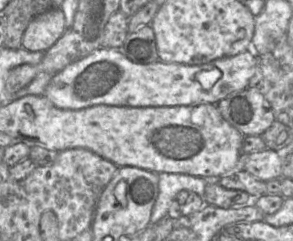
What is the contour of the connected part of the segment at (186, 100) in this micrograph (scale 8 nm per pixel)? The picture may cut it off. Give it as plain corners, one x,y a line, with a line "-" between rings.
100,47
56,73
46,87
44,97
60,109
71,110
100,104
129,107
217,104
248,87
256,72
257,59
254,52
246,51
203,65
167,63
160,60
138,64
126,57
121,49

